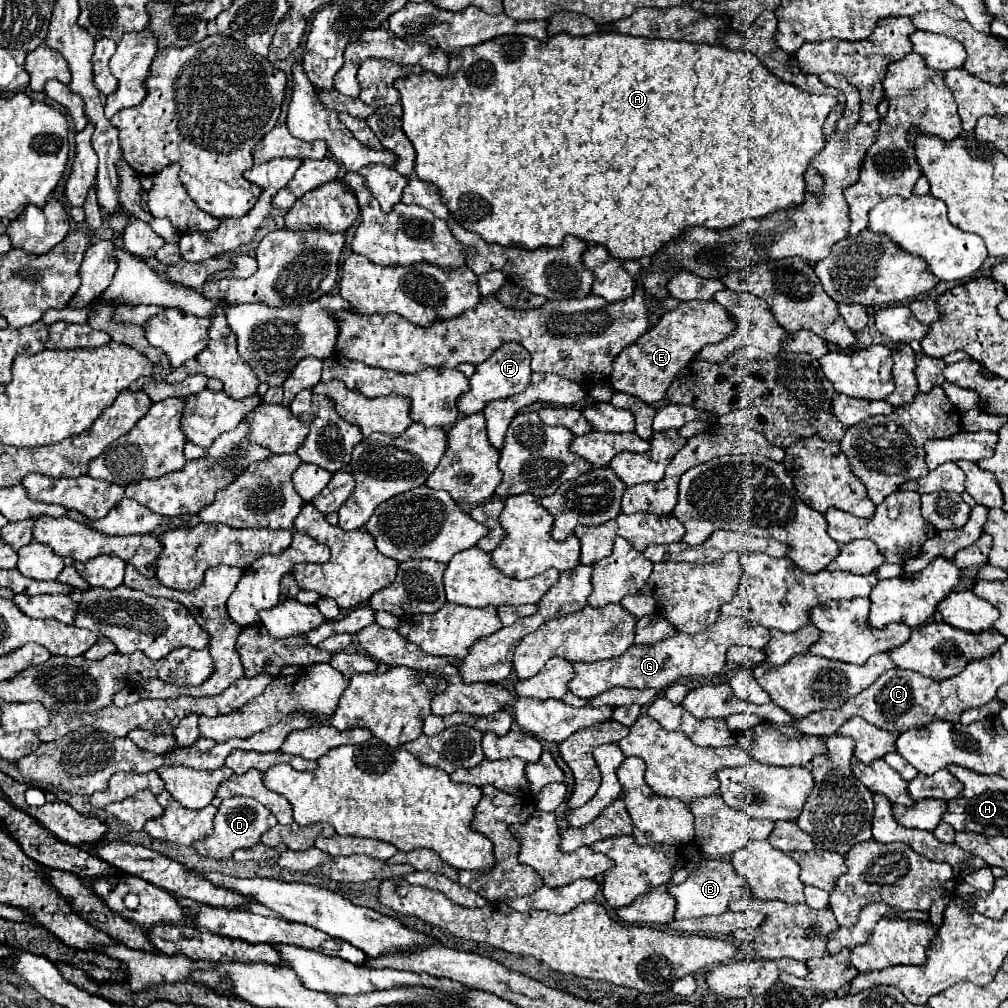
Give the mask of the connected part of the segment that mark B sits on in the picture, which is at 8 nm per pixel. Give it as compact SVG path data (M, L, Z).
M702 860L696 870L690 872L690 876L676 886L670 886L668 892L676 898L676 920L684 918L698 918L698 916L712 916L722 914L730 900L738 900L744 896L750 896L750 892L744 890L746 880L734 872L734 866L728 860Z

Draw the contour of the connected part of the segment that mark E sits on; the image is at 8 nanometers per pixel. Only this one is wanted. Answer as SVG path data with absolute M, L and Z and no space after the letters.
M690 300L682 302L680 308L666 312L654 328L650 328L644 336L640 336L634 344L626 346L616 360L612 362L610 384L614 390L628 392L632 396L642 398L652 404L664 398L666 388L672 384L676 374L686 368L692 360L694 352L698 352L706 344L714 344L724 340L734 330L734 318L712 300Z

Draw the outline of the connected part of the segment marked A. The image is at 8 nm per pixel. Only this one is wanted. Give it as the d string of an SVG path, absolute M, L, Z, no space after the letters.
M560 32L556 36L550 36L546 42L538 42L536 38L528 38L528 36L502 36L502 38L494 38L486 44L480 44L478 48L464 48L462 52L454 52L454 56L448 56L448 58L450 58L450 68L448 68L446 78L436 78L430 72L422 72L422 74L398 78L396 84L394 84L394 88L400 92L400 104L404 108L402 128L416 148L414 170L416 170L418 178L432 182L438 190L442 190L442 198L444 198L452 218L462 228L476 232L478 236L482 236L488 242L496 242L496 244L504 244L504 246L520 246L520 248L528 248L528 250L536 250L540 246L558 246L564 240L564 236L572 234L572 236L584 240L586 244L600 244L600 246L608 248L610 256L618 256L618 260L640 260L640 258L652 258L654 252L658 252L666 242L676 240L688 228L704 226L704 228L710 228L710 230L726 230L726 228L740 224L746 218L766 218L768 214L774 214L778 210L800 206L804 202L804 172L806 172L806 166L824 148L826 142L824 142L824 134L822 134L822 124L824 124L828 112L838 104L838 100L834 96L808 94L806 90L800 90L800 88L796 88L788 82L782 82L766 66L762 66L762 62L750 52L734 52L734 50L728 50L728 48L722 48L722 46L716 46L716 44L712 46L712 44L690 44L690 42L678 42L678 40L642 38L642 36L630 36L630 34L620 34L620 32L606 32L606 34L594 32L594 34L588 34L588 36L570 36L566 32Z

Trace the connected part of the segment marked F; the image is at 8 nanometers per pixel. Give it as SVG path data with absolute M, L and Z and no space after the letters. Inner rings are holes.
M514 342L502 344L502 348L498 348L486 362L476 366L476 372L470 378L470 390L460 396L456 406L466 416L474 414L474 412L482 412L486 402L522 392L530 384L530 374L532 374L530 352L526 352L526 348L522 348L520 344L514 344Z

